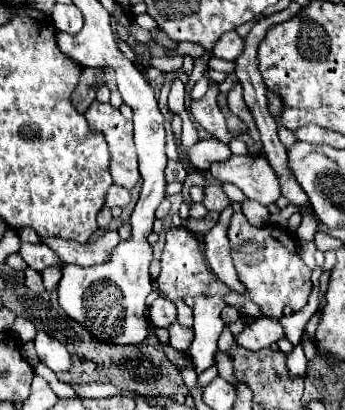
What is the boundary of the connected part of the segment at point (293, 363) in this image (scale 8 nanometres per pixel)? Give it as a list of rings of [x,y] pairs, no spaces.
[[[304,338],[298,342],[298,346],[292,350],[292,354],[288,354],[288,370],[294,376],[306,376],[306,356],[304,356],[304,346],[302,346]]]

